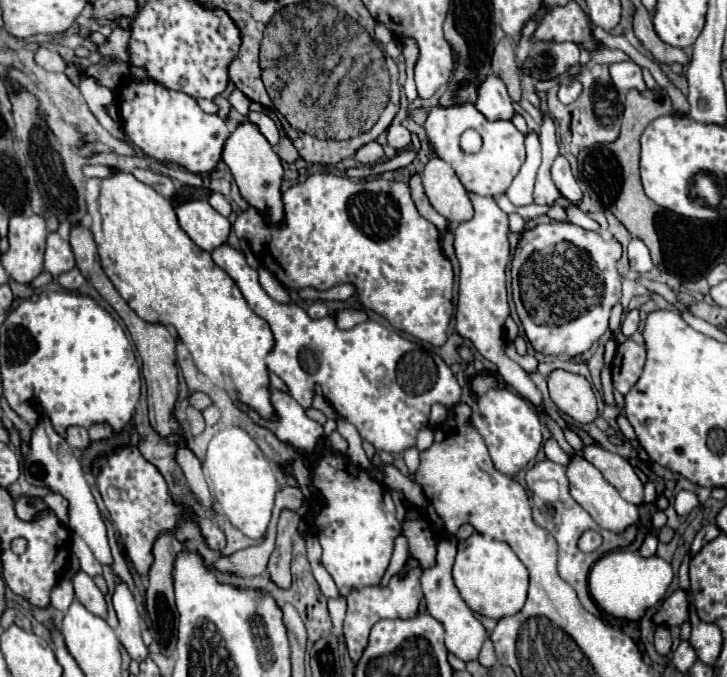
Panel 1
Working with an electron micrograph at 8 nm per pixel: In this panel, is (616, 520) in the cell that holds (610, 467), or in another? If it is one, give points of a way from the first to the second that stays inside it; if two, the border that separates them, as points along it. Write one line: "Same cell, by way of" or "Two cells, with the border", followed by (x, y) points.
Two cells, with the border (583, 456), (618, 490), (620, 496), (626, 502), (635, 504), (638, 507)

